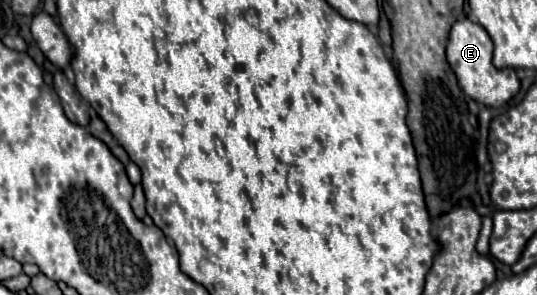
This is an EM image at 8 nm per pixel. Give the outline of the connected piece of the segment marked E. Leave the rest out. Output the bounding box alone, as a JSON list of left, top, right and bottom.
[446,19,520,107]

